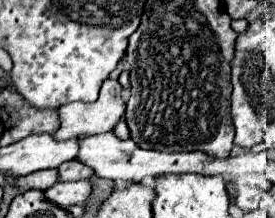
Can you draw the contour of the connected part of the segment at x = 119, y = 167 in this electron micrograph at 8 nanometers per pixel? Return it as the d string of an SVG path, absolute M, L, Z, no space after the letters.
M113 132L105 134L93 134L83 138L79 146L77 160L87 164L89 168L95 170L95 174L109 178L109 180L129 180L129 182L141 182L145 176L161 176L161 174L183 174L183 172L197 172L205 176L213 174L229 174L229 176L239 176L255 170L255 160L259 160L259 154L255 152L243 152L237 156L227 156L227 158L211 158L211 154L205 152L159 152L159 150L145 150L137 146L133 140L121 140Z

